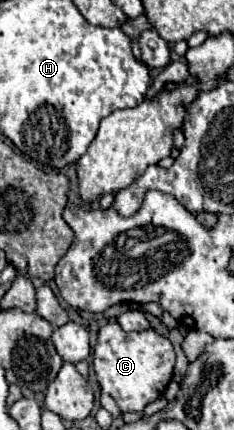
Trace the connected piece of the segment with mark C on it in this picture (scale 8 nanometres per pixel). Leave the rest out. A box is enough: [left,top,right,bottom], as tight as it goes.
[94,322,174,412]

